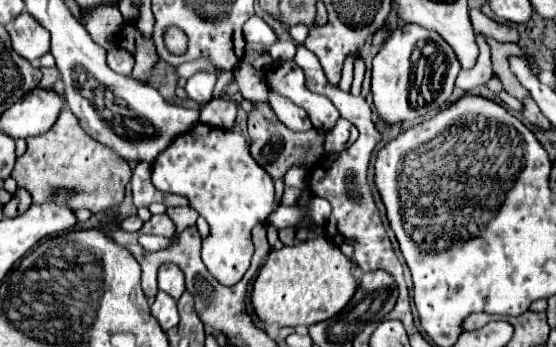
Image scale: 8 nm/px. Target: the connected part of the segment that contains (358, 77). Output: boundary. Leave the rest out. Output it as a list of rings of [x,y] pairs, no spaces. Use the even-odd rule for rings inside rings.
[[[358,56],[356,62],[354,62],[354,82],[352,82],[352,94],[360,94],[360,86],[362,86],[362,80],[364,80],[364,72],[366,72],[366,66],[364,66],[364,58]]]

